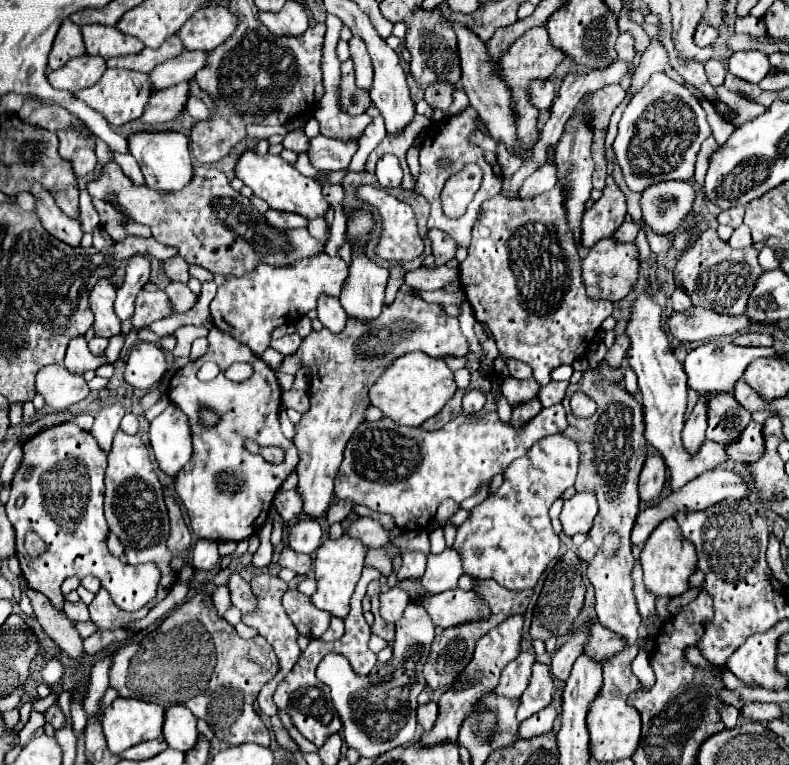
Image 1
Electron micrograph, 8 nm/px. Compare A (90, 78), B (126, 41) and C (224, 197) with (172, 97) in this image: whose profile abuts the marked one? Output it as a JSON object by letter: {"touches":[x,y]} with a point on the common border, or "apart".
{"A":"apart","B":"apart","C":"apart"}

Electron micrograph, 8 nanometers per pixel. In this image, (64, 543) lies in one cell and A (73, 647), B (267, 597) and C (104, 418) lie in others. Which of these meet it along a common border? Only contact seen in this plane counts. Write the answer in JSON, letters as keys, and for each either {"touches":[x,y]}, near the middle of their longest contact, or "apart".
{"A":{"touches":[47,598]},"B":"apart","C":{"touches":[97,443]}}

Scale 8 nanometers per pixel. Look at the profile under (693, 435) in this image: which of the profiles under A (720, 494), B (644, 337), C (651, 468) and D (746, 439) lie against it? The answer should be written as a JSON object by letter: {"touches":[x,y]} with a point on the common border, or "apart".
{"A":"apart","B":{"touches":[683,445]},"C":"apart","D":"apart"}

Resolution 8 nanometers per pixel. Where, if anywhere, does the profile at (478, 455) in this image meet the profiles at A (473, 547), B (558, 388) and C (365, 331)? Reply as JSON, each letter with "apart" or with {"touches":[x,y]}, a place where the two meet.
{"A":{"touches":[529,448]},"B":{"touches":[551,406]},"C":{"touches":[343,456]}}

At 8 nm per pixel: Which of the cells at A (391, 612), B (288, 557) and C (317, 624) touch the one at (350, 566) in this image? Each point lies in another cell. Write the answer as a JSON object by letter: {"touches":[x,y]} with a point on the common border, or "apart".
{"A":"apart","B":{"touches":[312,564]},"C":{"touches":[319,608]}}

